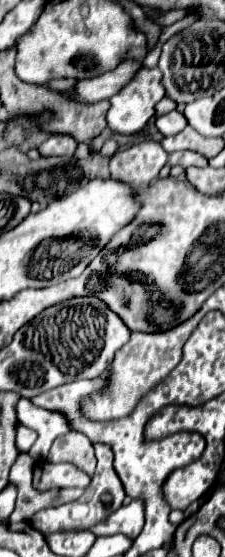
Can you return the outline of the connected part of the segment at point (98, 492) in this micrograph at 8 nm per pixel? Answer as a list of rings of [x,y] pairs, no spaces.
[[[95,444],[95,456],[97,456],[97,470],[91,478],[91,484],[85,488],[85,494],[69,504],[57,506],[57,508],[47,508],[37,512],[31,518],[33,528],[41,530],[45,536],[53,534],[53,532],[81,532],[81,530],[91,530],[93,526],[101,524],[103,520],[107,520],[115,510],[121,508],[123,498],[125,498],[125,490],[123,484],[117,476],[117,472],[113,470],[113,450],[107,444]]]

